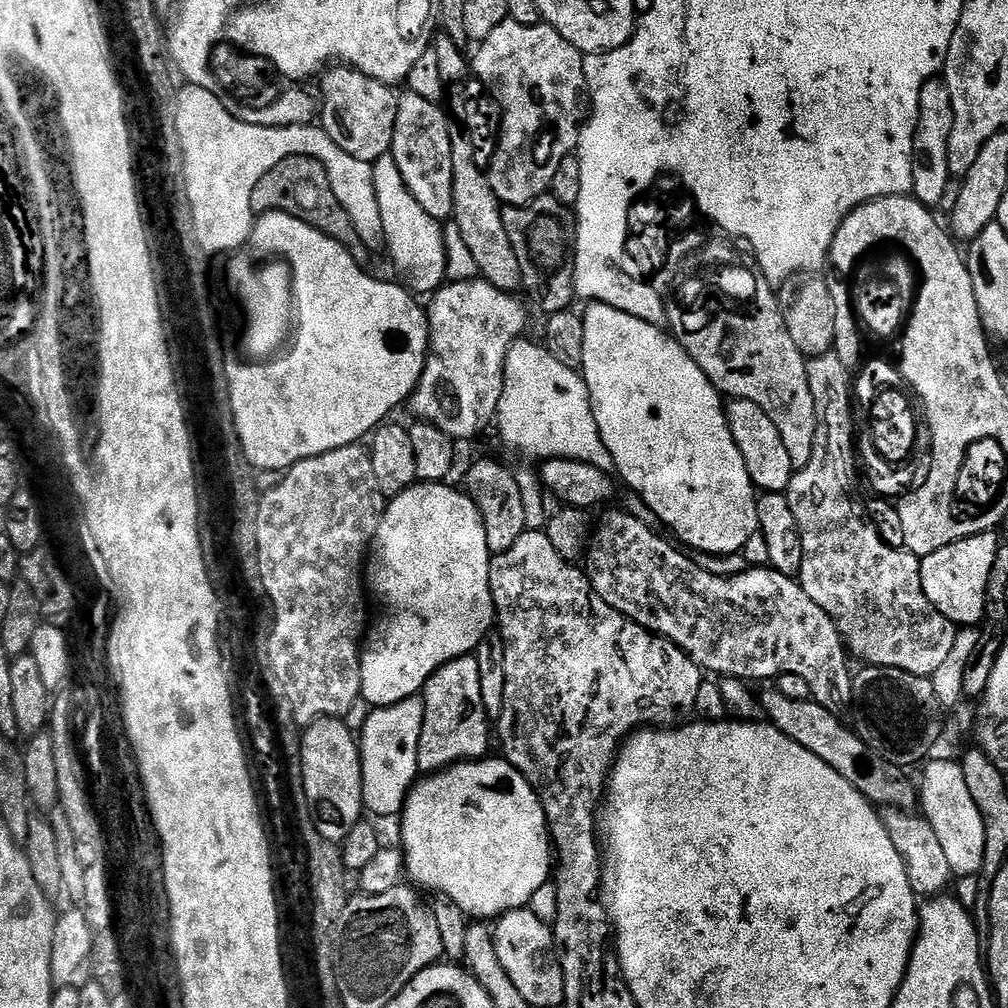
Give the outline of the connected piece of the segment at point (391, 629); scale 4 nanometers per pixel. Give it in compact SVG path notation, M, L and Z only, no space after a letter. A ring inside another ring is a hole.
M417 482L402 494L391 497L383 509L380 525L376 531L376 539L370 548L370 559L366 564L366 588L376 599L380 607L380 616L371 625L366 639L362 644L360 653L360 669L362 670L362 686L360 694L363 703L368 703L372 708L385 708L391 704L397 704L403 700L413 699L417 694L423 693L424 683L430 679L440 667L459 656L471 656L475 653L476 647L486 638L488 632L493 631L496 619L496 607L492 604L490 594L490 566L494 553L486 546L486 526L482 522L482 514L478 514L478 506L474 506L472 499L468 497L467 491L456 488L447 488L447 483L425 484Z

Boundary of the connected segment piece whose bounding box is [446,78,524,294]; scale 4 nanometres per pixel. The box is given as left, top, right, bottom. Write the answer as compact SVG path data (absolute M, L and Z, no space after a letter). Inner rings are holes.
M469 78L465 84L447 89L446 111L450 122L450 150L454 158L454 206L451 219L456 220L482 279L503 292L519 293L519 288L524 284L524 267L518 262L510 234L506 234L502 205L490 186L486 167L500 131L496 101L488 95L479 80Z

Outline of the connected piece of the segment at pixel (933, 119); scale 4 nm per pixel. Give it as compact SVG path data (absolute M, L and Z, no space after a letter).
M943 79L927 80L920 91L918 126L912 147L912 190L911 195L925 206L939 206L950 179L948 171L948 151L950 134L954 130L954 106L950 102L950 90Z

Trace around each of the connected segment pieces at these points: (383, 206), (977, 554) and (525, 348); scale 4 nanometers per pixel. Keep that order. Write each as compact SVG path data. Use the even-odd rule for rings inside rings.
M392 155L378 158L372 169L374 194L378 194L378 211L382 214L386 256L392 259L393 266L404 275L403 283L413 293L435 293L445 283L447 274L447 256L441 221L426 214L426 210L422 210L422 206L414 202L414 194L406 190L406 182L402 182L398 162L394 162Z
M990 531L967 536L950 546L942 546L942 550L934 550L934 554L920 561L922 590L926 598L930 598L933 606L957 626L976 626L985 619L987 580L996 551L1002 545L996 535L995 531Z
M527 338L513 340L506 354L504 367L504 385L502 398L498 402L498 410L494 421L500 427L500 436L516 452L524 456L533 456L536 462L546 460L581 460L592 464L605 474L613 471L612 459L600 437L598 422L594 418L594 410L590 402L588 387L583 375L570 366L562 366L554 354L550 354L543 343Z

